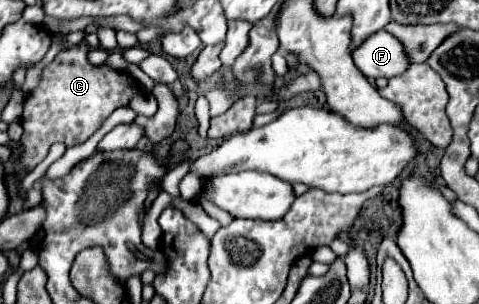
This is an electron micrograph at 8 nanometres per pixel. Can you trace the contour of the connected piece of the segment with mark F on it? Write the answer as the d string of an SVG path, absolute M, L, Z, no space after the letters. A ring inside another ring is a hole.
M387 30L375 32L359 48L355 48L353 62L371 80L399 76L411 64L403 44Z

